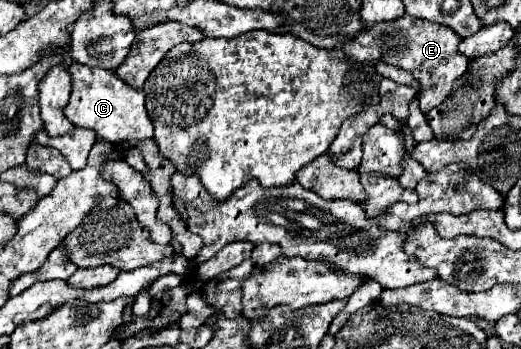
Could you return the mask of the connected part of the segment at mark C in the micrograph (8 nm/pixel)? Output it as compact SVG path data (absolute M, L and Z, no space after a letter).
M72 63L68 67L68 73L72 77L70 101L64 107L64 115L68 121L72 121L76 127L92 129L104 141L110 141L110 143L128 141L130 147L134 147L142 139L152 137L154 127L144 109L142 91L128 87L114 71L108 71L108 69L90 69L90 67Z

